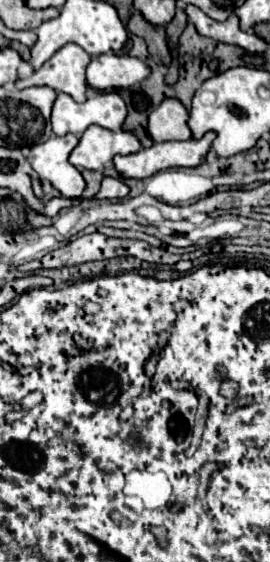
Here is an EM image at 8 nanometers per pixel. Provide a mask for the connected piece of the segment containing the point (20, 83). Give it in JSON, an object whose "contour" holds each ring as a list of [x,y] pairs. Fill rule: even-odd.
{"contour":[[[68,43],[62,49],[58,49],[36,73],[32,73],[26,79],[18,79],[16,87],[34,87],[34,85],[48,85],[56,91],[68,93],[74,101],[84,103],[86,101],[86,67],[90,63],[90,55],[74,45]]]}

